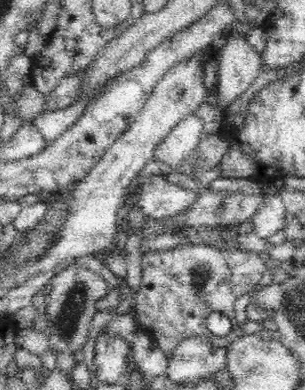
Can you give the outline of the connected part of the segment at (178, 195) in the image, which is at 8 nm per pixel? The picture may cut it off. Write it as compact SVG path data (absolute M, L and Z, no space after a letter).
M150 176L140 184L140 192L135 192L130 199L130 204L138 205L142 213L151 218L164 218L164 216L178 216L180 212L186 212L198 198L198 193L193 190L180 187L175 183L165 180L164 176Z

